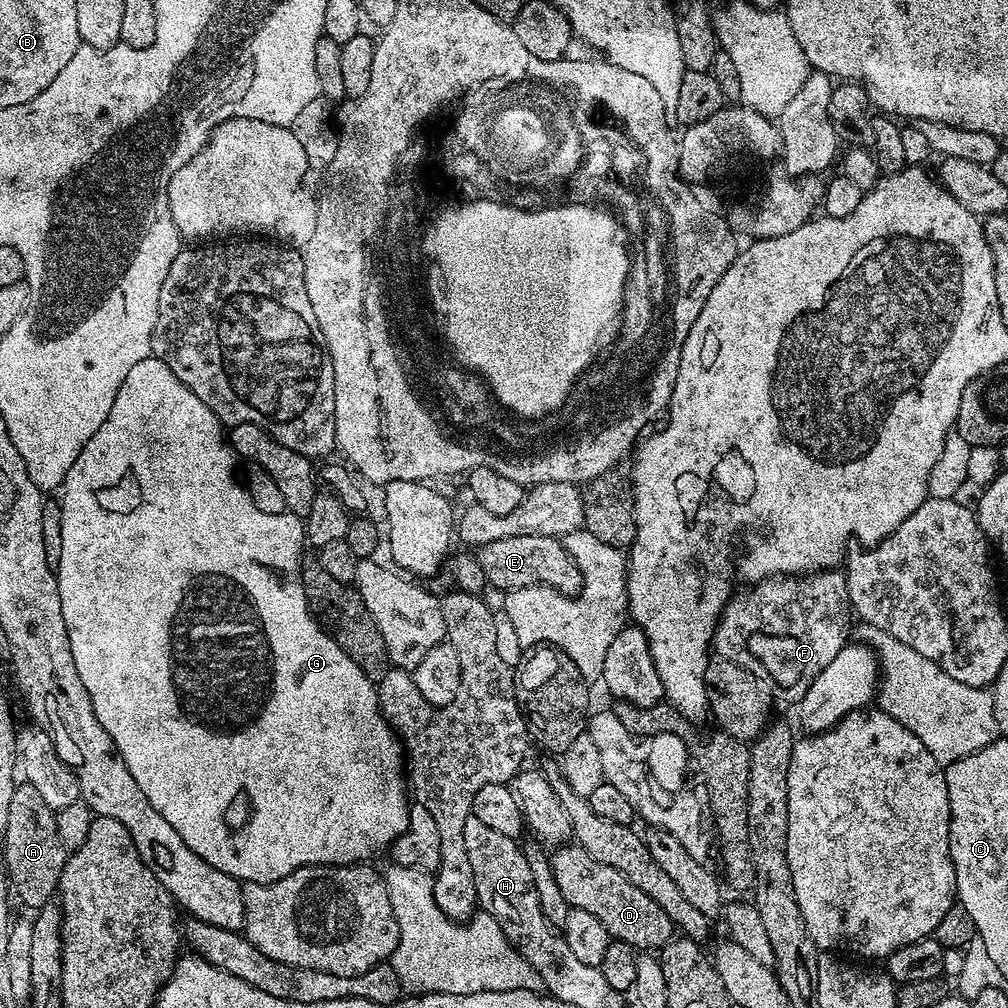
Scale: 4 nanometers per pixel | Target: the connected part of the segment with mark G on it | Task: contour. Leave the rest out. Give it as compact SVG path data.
M149 358L138 362L138 366L133 366L130 374L126 374L126 382L122 382L118 398L114 398L114 406L110 406L110 414L106 414L106 422L98 426L94 438L86 442L74 466L70 466L66 474L64 487L58 496L62 510L62 558L54 565L54 571L58 594L62 598L62 618L66 618L66 634L70 638L70 654L74 654L74 666L78 666L78 678L82 678L82 686L86 686L86 694L90 694L90 702L94 706L98 722L104 727L106 734L110 734L117 754L122 758L122 762L126 762L130 774L134 774L134 782L142 786L142 794L150 798L150 806L154 806L154 810L158 810L158 814L162 814L162 818L166 818L166 822L170 822L170 826L178 830L182 842L186 842L186 846L194 850L198 858L210 862L214 870L222 870L222 874L230 874L234 879L249 884L273 884L278 882L278 878L286 878L286 874L311 864L339 866L371 861L375 852L380 852L383 848L385 851L404 832L408 825L410 796L406 791L406 760L402 755L401 741L380 712L379 699L376 697L377 685L360 669L358 662L354 662L354 658L346 654L346 650L342 650L342 646L332 641L332 637L320 627L319 620L308 609L300 577L300 551L306 548L304 520L287 510L282 514L262 514L262 510L254 506L247 487L238 479L238 472L236 476L235 470L232 469L232 460L234 461L234 453L226 439L225 429L210 410L210 406L206 406L206 402L202 402L202 398L198 398L194 390L178 382L170 366L166 366L161 360Z

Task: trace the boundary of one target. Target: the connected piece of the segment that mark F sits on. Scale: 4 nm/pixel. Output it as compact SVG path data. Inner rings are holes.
M840 570L769 576L743 590L745 592L737 591L733 595L716 623L716 632L712 635L715 655L750 670L750 674L761 680L773 697L799 702L806 690L810 690L814 678L818 678L818 674L822 674L822 670L826 670L826 666L830 666L849 643L848 631L852 628L854 613L848 593L848 577Z

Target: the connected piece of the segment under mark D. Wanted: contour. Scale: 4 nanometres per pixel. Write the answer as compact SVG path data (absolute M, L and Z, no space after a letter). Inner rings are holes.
M560 846L551 853L554 879L558 882L566 902L573 908L590 910L602 926L606 926L609 937L626 942L634 950L659 950L673 939L672 919L650 898L642 894L630 878L626 878L614 866L601 860L590 858L586 850L579 846ZM653 948L653 949L652 949Z

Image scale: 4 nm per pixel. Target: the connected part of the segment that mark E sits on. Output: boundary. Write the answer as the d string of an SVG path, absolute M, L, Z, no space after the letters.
M522 534L498 538L489 544L479 545L478 559L492 588L519 590L534 584L547 584L549 588L557 588L564 596L573 597L585 587L582 570L578 570L574 558L570 558L563 543L555 536Z

